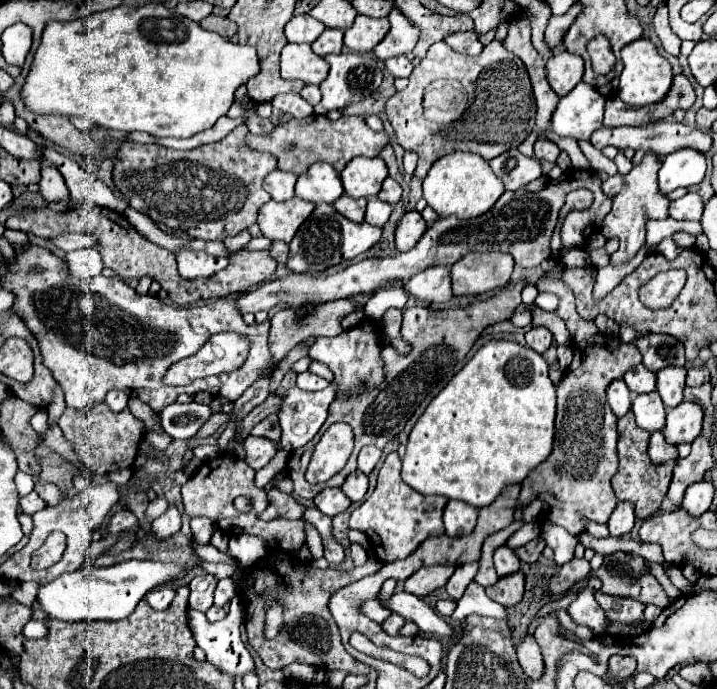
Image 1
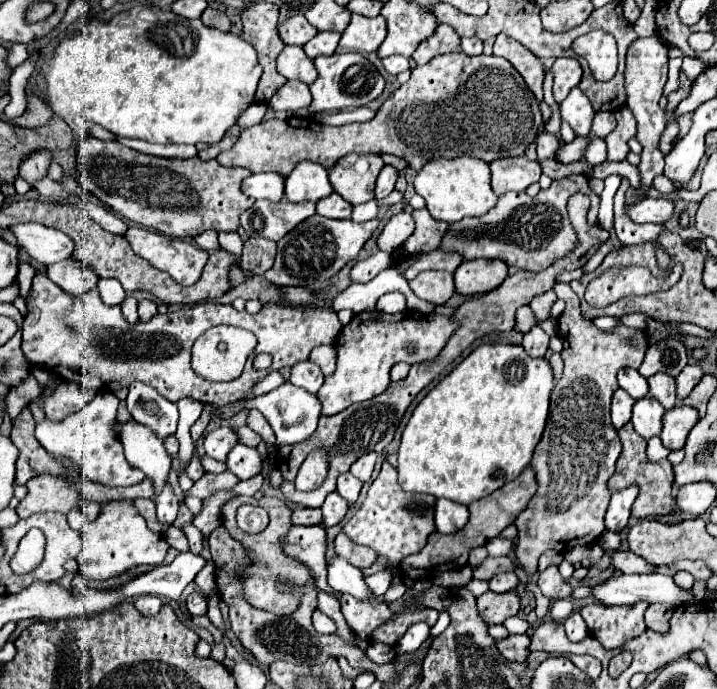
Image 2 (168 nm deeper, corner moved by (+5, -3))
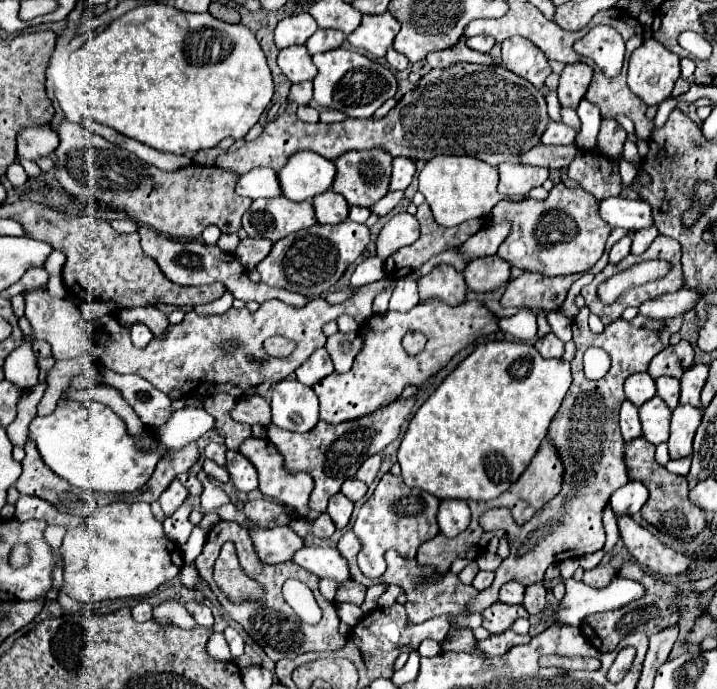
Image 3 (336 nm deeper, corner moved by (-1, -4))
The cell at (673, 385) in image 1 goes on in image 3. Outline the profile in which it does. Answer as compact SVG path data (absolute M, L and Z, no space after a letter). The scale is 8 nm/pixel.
M659 377L655 385L657 385L657 395L669 405L669 409L675 409L679 405L679 379Z

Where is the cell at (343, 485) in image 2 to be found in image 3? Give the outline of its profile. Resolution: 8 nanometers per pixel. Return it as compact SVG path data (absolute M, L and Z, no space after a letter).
M351 477L351 479L347 479L347 481L343 483L341 493L343 493L347 499L351 499L351 501L359 501L359 499L367 493L367 485L365 485L363 481Z

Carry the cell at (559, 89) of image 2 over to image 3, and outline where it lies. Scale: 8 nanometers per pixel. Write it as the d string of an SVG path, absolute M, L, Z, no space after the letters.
M585 63L565 65L565 69L561 71L561 77L559 77L559 87L557 87L559 103L563 107L577 109L579 101L587 93L587 87L591 83L591 75L593 75L593 69Z

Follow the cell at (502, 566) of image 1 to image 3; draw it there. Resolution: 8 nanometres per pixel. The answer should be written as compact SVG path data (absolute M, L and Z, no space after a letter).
M509 581L507 585L501 587L499 591L499 601L507 603L507 605L521 605L523 603L523 591L525 587L517 581Z

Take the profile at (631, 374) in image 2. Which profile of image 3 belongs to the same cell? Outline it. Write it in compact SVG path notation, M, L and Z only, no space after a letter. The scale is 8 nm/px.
M635 373L625 381L625 395L633 405L643 405L651 397L655 397L655 381L649 373Z

